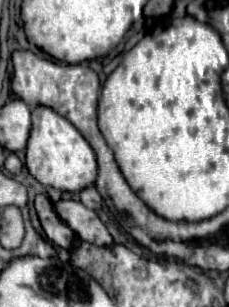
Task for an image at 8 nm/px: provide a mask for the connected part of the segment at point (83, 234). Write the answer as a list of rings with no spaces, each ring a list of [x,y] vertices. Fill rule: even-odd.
[[[62,199],[58,203],[54,203],[56,213],[60,215],[60,219],[72,229],[76,231],[76,235],[82,241],[94,243],[98,247],[104,245],[114,245],[112,235],[108,233],[106,225],[100,221],[100,217],[96,215],[94,209],[88,209],[86,205],[78,203],[76,199]]]

